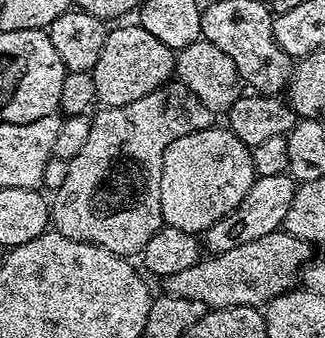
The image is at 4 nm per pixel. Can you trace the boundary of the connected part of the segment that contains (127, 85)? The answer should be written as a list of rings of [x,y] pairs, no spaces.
[[[139,25],[117,27],[114,31],[112,28],[105,36],[103,53],[99,53],[99,61],[92,72],[98,104],[105,107],[131,105],[131,101],[147,97],[147,93],[164,87],[174,78],[175,52]]]

